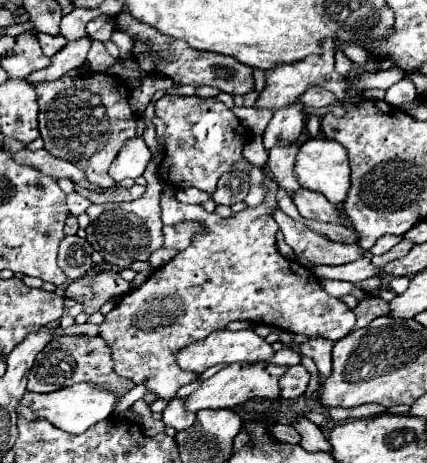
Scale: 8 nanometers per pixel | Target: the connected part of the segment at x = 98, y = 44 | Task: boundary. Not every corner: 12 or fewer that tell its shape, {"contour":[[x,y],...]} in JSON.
{"contour":[[93,40],[87,61],[93,72],[106,73],[115,63],[104,42]]}

